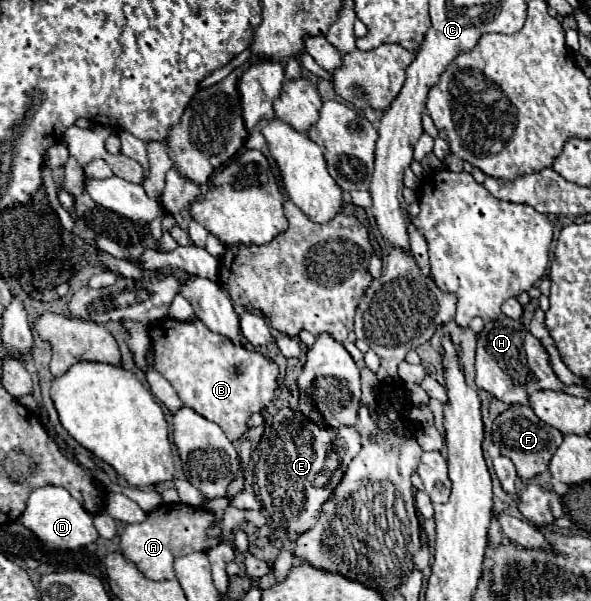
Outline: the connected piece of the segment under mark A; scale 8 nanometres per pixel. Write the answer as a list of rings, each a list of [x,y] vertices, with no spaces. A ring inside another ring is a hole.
[[[162,506],[160,510],[150,512],[148,520],[142,524],[128,524],[124,528],[124,532],[120,534],[120,552],[126,556],[126,560],[130,560],[132,564],[138,566],[138,570],[150,578],[150,580],[172,580],[174,578],[174,570],[172,570],[172,562],[178,554],[190,554],[190,552],[204,552],[208,548],[218,546],[220,542],[228,540],[234,532],[234,528],[240,528],[240,524],[244,522],[254,522],[256,526],[264,526],[266,518],[260,512],[252,512],[252,510],[236,510],[236,508],[228,508],[224,510],[222,520],[216,520],[216,516],[206,510],[206,508],[190,508],[190,506]],[[208,526],[220,526],[220,536],[218,538],[210,538],[208,536]]]

